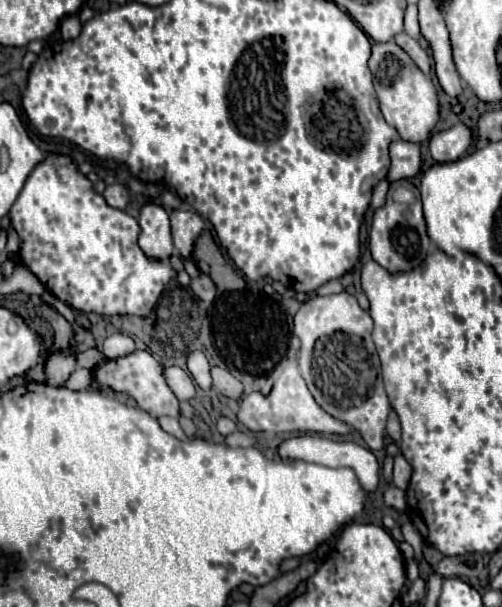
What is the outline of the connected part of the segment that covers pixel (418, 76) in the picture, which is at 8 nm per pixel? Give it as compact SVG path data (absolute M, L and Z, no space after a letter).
M394 41L392 45L372 43L370 71L374 77L374 89L378 93L380 111L384 119L398 129L402 139L414 143L426 141L430 137L432 127L438 121L438 97L432 81L414 65L408 53Z

